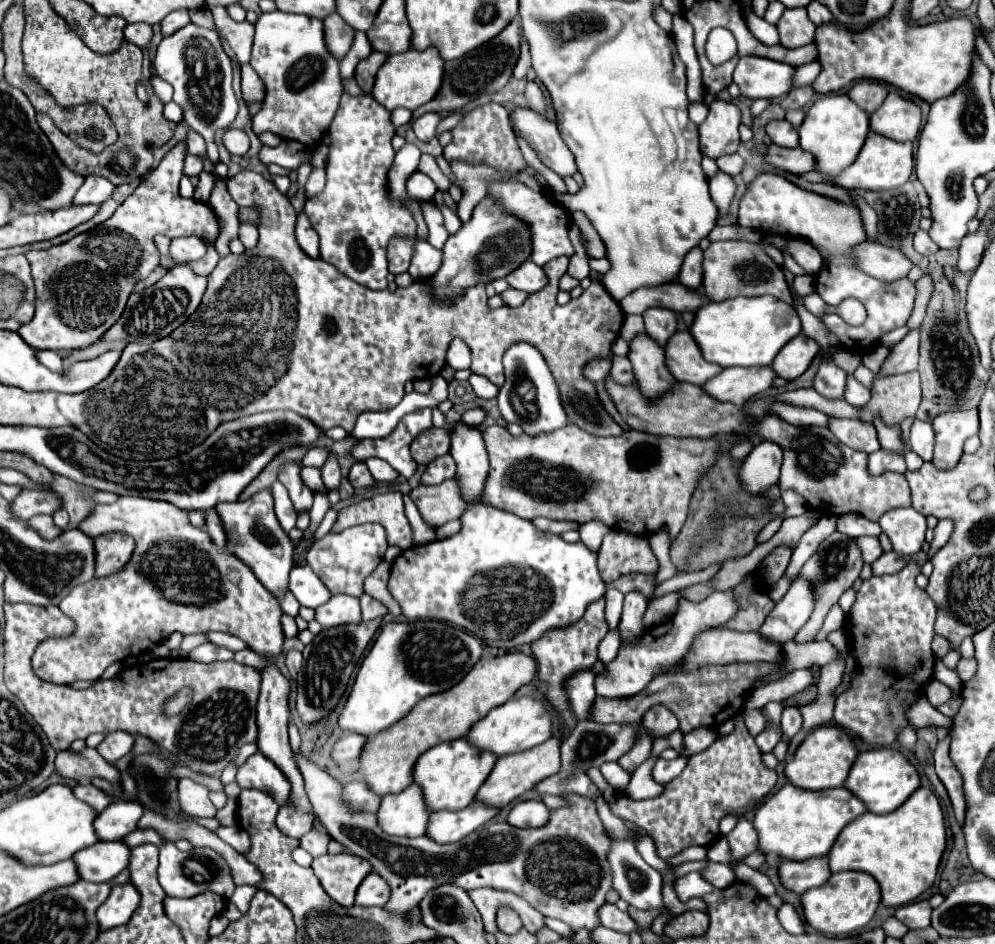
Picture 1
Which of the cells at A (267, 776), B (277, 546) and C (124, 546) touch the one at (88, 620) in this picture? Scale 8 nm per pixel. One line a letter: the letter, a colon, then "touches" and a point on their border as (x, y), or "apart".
A: touches (280, 770)
B: touches (253, 573)
C: touches (130, 555)

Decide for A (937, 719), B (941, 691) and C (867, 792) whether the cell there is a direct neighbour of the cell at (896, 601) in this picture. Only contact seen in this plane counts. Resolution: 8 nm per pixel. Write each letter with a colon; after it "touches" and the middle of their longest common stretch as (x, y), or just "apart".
A: touches (909, 710)
B: touches (925, 686)
C: touches (883, 747)

